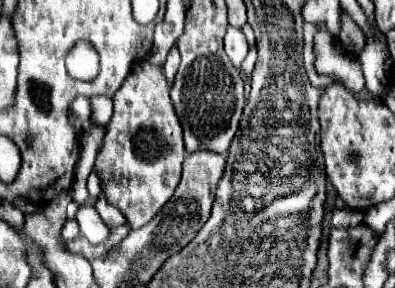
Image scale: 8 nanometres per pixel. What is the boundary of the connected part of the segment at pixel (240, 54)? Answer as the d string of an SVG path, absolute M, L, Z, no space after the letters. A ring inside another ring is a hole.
M228 27L226 37L224 37L224 49L226 49L226 55L230 57L232 65L240 67L240 63L244 61L246 53L248 53L248 43L246 43L244 33L236 27Z

